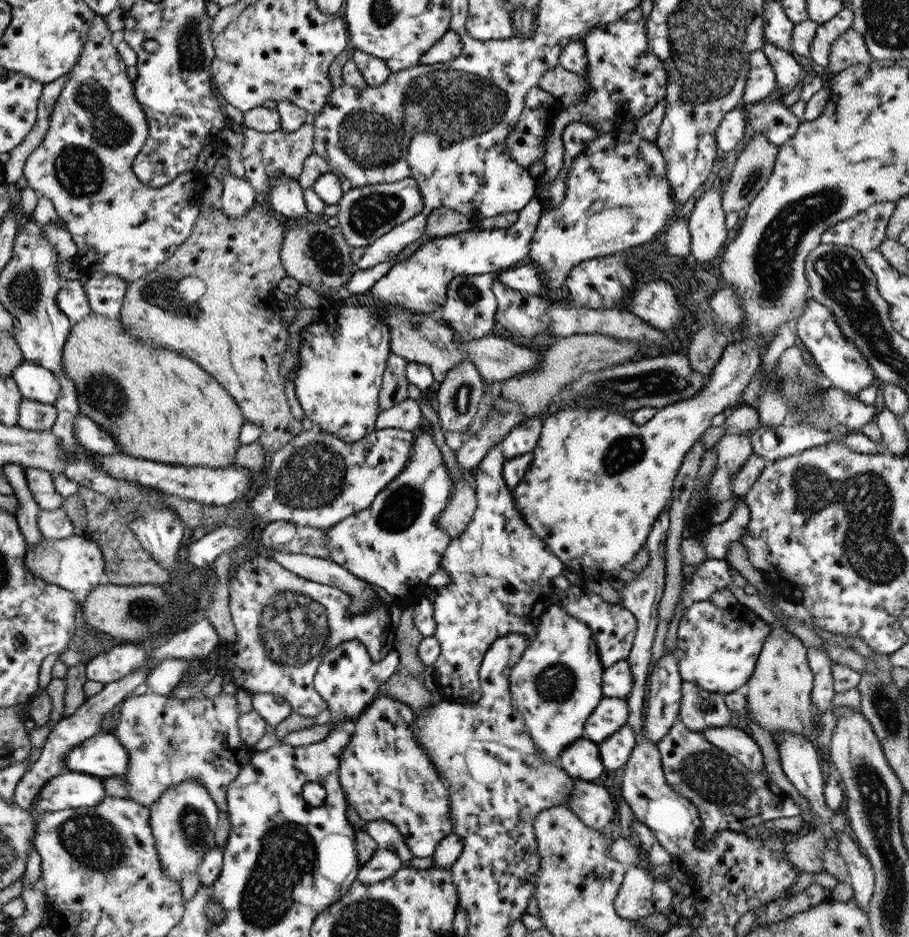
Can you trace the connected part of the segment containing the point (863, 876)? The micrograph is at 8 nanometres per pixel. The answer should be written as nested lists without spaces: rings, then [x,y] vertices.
[[[836,834],[834,840],[838,842],[836,848],[848,864],[848,874],[850,874],[850,883],[853,888],[853,903],[858,904],[859,908],[865,914],[868,913],[867,906],[870,903],[870,897],[874,892],[874,871],[870,860],[865,854],[860,852],[860,847],[852,841],[848,834]]]

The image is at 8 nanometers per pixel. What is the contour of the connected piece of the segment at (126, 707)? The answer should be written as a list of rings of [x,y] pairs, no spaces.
[[[147,692],[142,696],[128,696],[121,704],[120,716],[115,733],[120,743],[128,749],[128,770],[124,772],[128,797],[144,807],[150,808],[158,797],[174,785],[180,785],[188,779],[200,781],[206,791],[216,801],[220,812],[226,813],[227,790],[229,784],[235,779],[237,769],[250,763],[252,755],[256,753],[254,744],[246,744],[238,732],[238,712],[234,694],[222,693],[212,699],[177,700],[176,698],[159,696]]]

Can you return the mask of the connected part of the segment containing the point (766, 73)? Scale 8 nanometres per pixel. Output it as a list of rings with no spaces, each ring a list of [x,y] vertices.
[[[762,49],[754,50],[749,56],[749,72],[743,95],[744,108],[764,101],[777,88],[775,72]]]

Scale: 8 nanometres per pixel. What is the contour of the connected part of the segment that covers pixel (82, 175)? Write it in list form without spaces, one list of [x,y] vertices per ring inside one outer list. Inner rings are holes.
[[[102,15],[92,18],[82,53],[55,102],[48,132],[27,157],[23,176],[27,186],[52,200],[58,217],[64,220],[78,247],[73,261],[83,273],[104,271],[131,283],[156,270],[192,233],[196,218],[200,215],[205,177],[201,171],[193,168],[164,186],[152,188],[140,182],[132,170],[135,156],[148,138],[148,119],[136,99],[133,82],[130,82],[126,72],[127,66],[110,41],[112,33]]]

